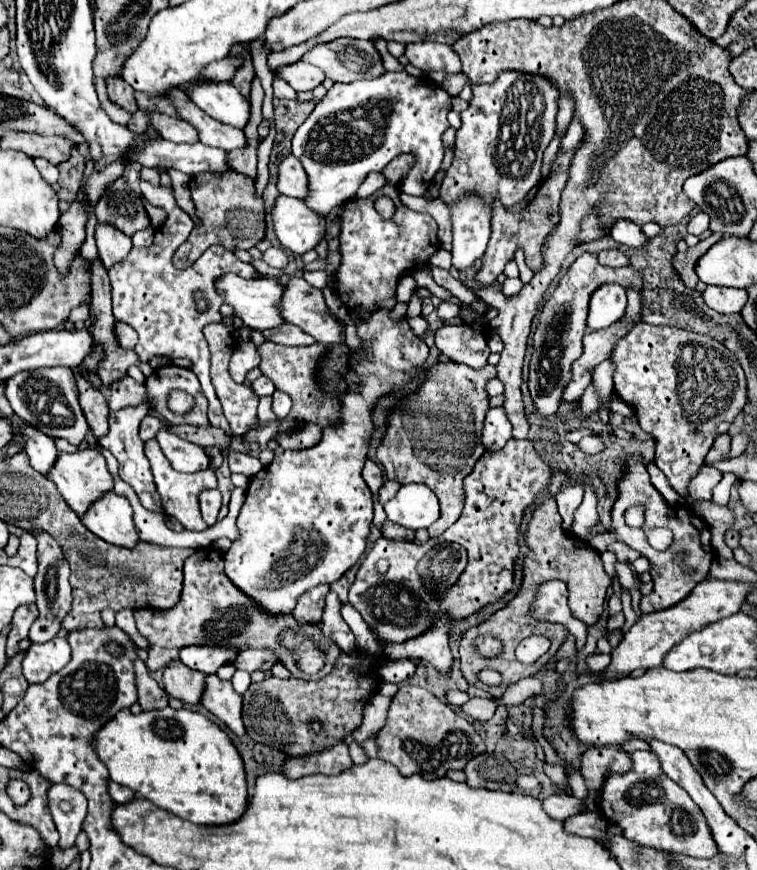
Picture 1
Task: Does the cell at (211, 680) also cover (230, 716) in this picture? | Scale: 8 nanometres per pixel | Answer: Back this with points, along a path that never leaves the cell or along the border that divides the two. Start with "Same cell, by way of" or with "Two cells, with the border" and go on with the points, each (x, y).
Same cell, by way of (226, 716)

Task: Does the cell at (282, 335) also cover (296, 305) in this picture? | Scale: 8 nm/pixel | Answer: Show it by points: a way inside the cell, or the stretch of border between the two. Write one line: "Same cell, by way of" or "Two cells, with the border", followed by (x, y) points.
Two cells, with the border (285, 322), (297, 325), (317, 342)

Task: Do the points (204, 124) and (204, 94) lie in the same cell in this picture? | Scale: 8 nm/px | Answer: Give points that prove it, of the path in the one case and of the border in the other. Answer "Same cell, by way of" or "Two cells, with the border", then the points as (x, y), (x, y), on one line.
Two cells, with the border (187, 91), (188, 97), (204, 113), (217, 119), (219, 122), (242, 130)

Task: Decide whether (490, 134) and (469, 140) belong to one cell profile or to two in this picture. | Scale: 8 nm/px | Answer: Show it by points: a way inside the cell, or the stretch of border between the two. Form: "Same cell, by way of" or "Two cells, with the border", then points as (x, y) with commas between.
Same cell, by way of (480, 140)

